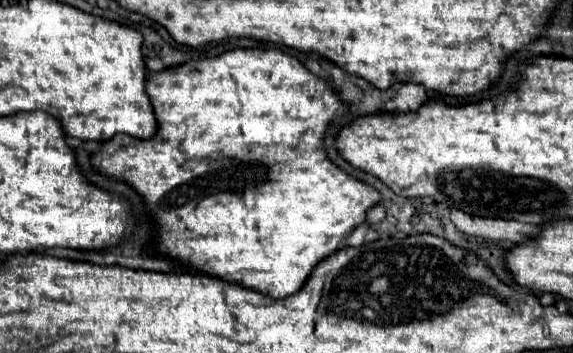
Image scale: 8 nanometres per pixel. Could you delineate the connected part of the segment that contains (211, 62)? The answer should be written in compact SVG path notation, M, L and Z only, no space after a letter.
M232 49L224 51L218 57L204 57L196 61L188 61L184 65L150 73L146 91L150 93L150 101L156 111L158 119L158 133L152 137L152 141L138 141L128 135L114 135L110 141L102 145L102 149L94 155L94 167L98 167L102 173L110 177L118 177L128 181L146 201L150 211L158 217L158 249L170 257L182 259L188 267L198 269L208 275L226 277L234 283L244 283L244 287L252 287L256 291L264 291L276 299L282 299L284 295L294 295L304 287L308 277L312 275L314 267L324 261L328 255L340 249L340 243L362 223L366 223L366 213L380 203L380 193L342 171L338 165L334 165L324 149L324 133L332 125L332 119L346 117L348 105L340 99L336 89L324 79L314 75L302 61L296 57L280 51L280 49Z

